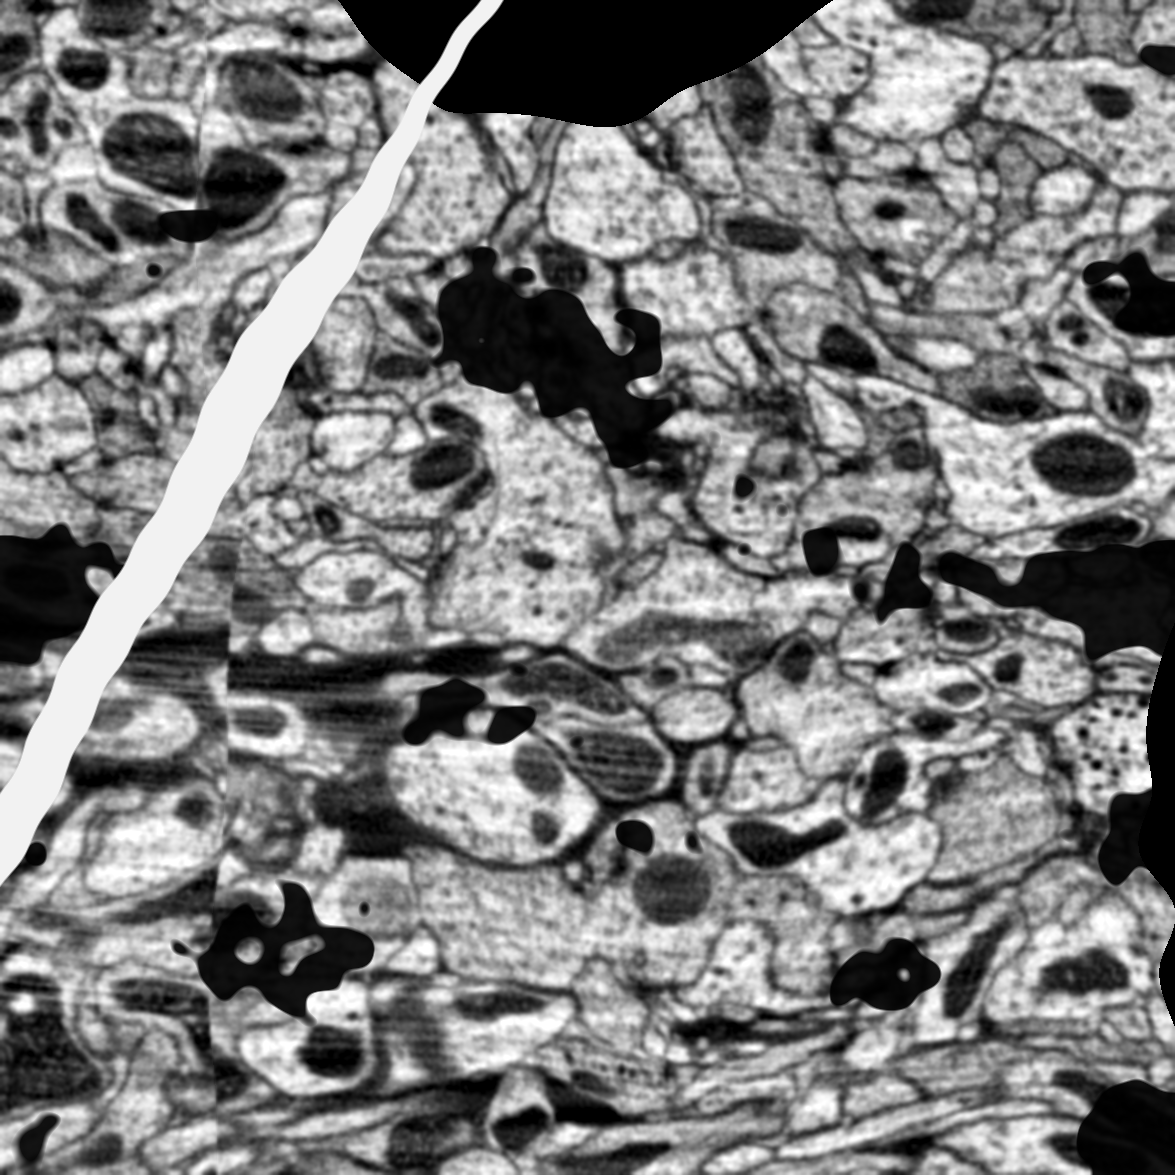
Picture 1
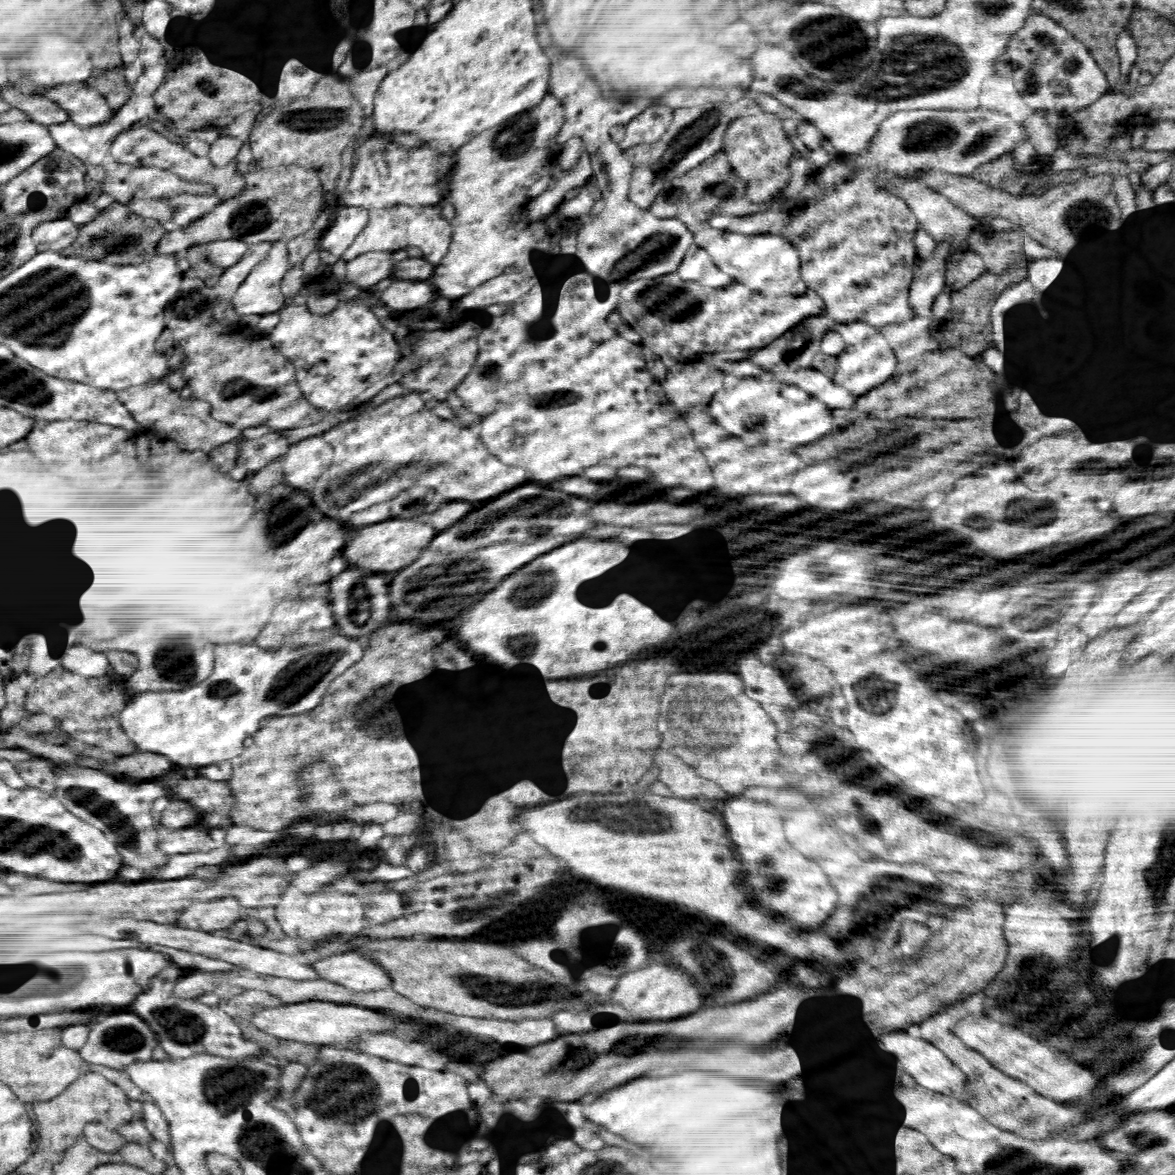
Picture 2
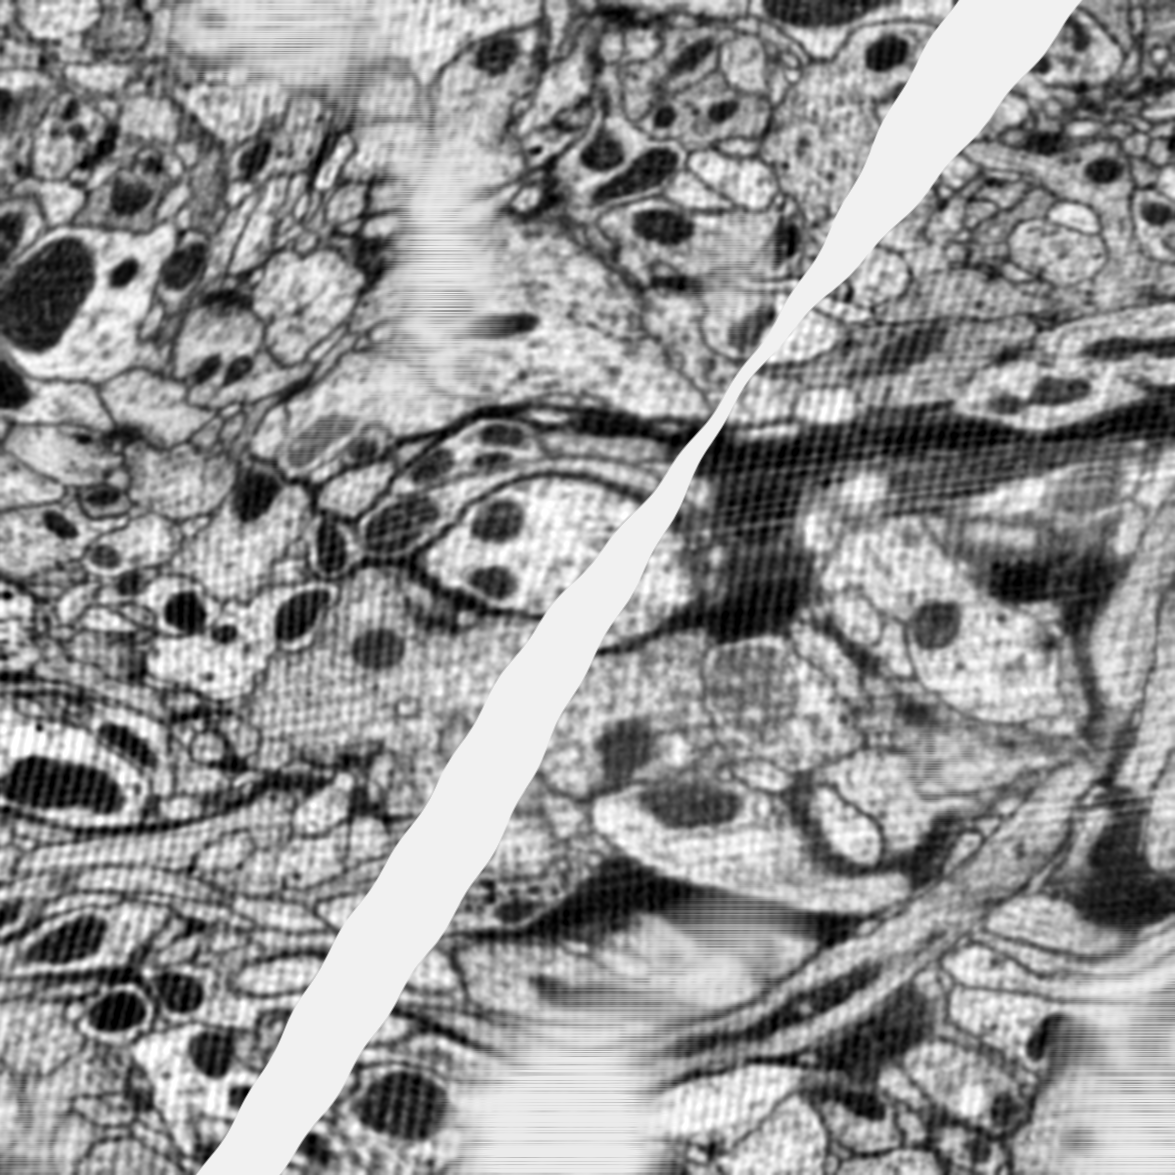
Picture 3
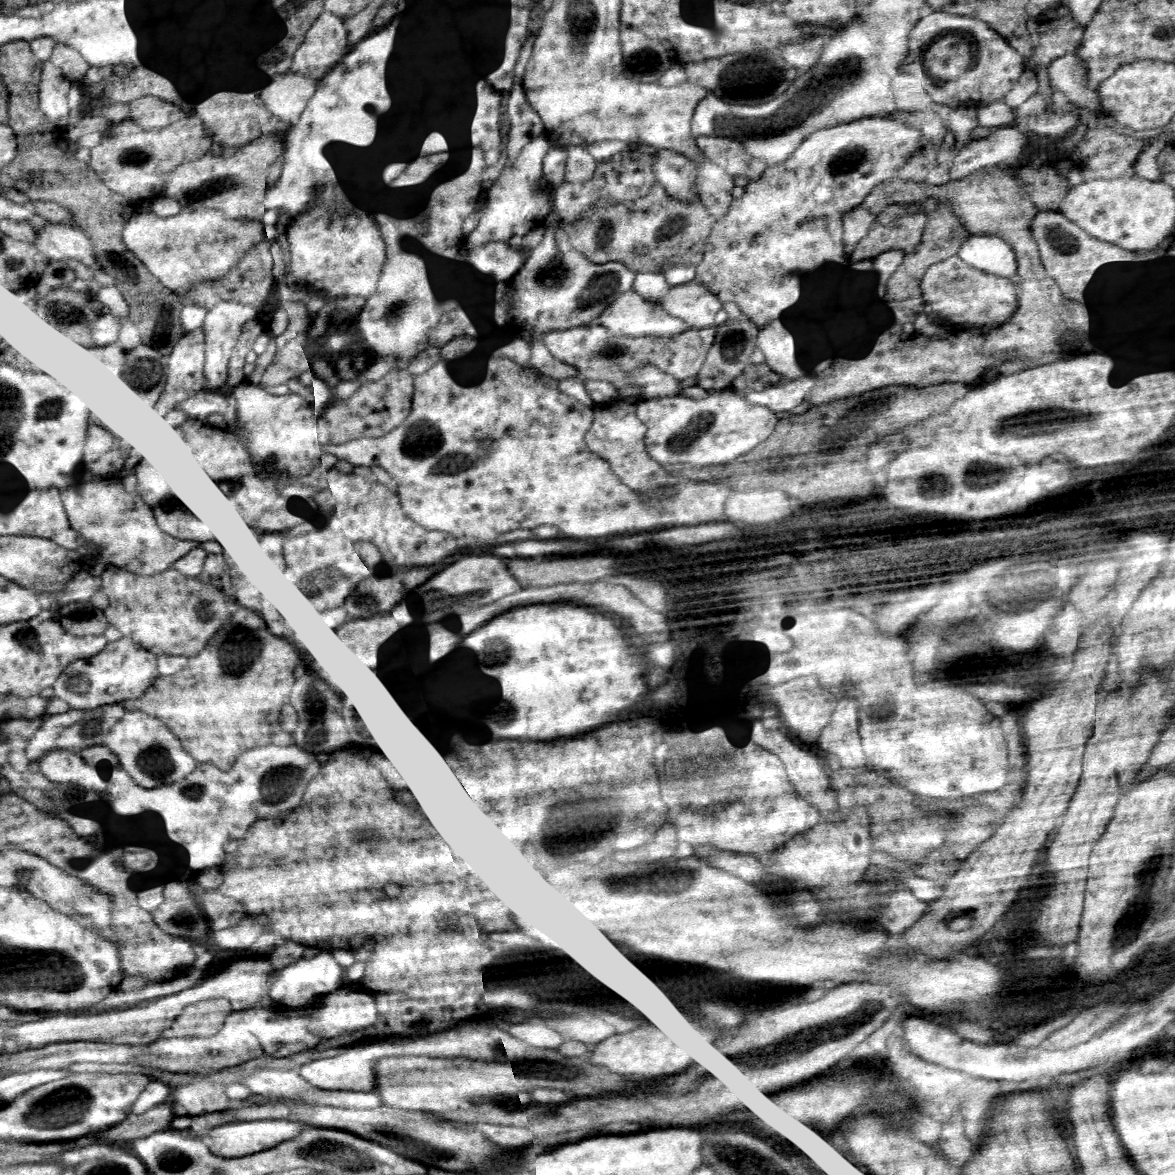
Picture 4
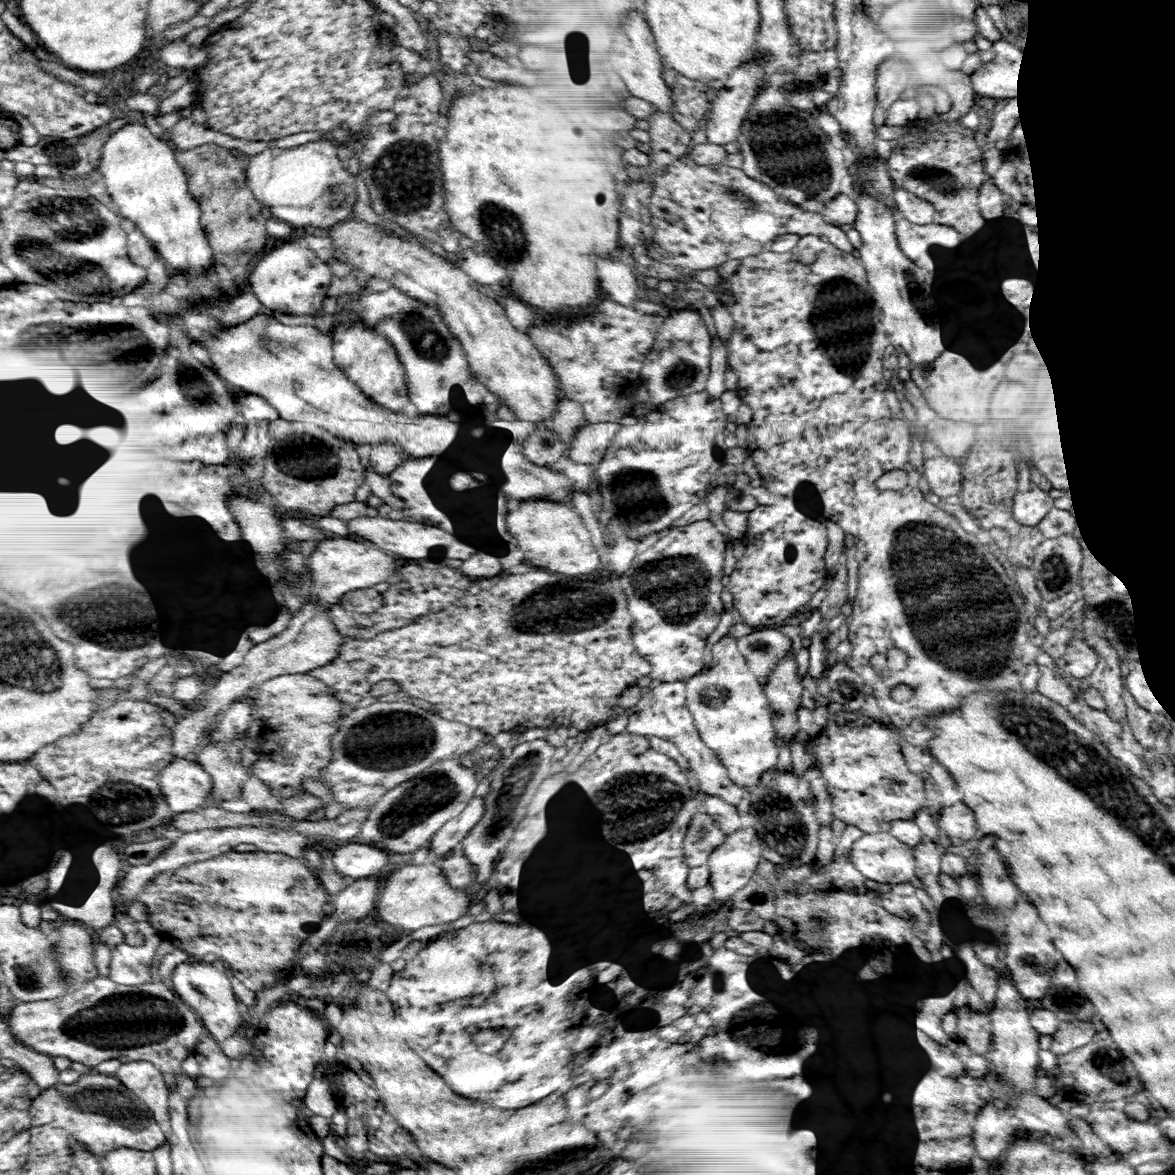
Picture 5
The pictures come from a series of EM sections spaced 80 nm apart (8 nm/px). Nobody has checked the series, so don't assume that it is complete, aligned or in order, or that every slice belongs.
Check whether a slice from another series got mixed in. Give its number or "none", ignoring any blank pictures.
5

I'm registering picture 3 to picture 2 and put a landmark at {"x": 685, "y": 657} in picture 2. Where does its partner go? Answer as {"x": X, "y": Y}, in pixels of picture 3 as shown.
{"x": 721, "y": 623}

